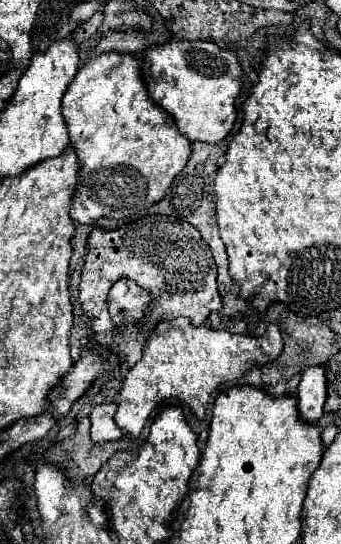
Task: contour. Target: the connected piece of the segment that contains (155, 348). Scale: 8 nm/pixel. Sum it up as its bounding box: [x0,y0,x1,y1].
[115,318,283,438]

